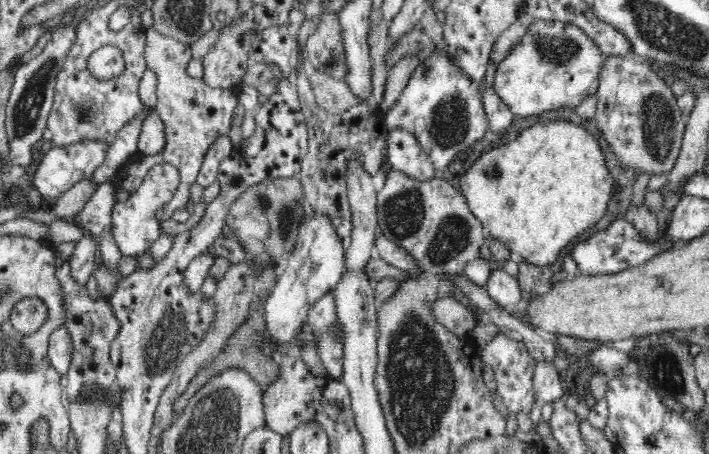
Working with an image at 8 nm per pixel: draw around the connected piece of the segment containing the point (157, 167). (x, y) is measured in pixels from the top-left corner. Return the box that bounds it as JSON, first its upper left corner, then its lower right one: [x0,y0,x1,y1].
[111,162,180,256]

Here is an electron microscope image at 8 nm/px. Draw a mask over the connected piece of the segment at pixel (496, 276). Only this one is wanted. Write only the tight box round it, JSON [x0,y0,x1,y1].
[485,270,523,310]

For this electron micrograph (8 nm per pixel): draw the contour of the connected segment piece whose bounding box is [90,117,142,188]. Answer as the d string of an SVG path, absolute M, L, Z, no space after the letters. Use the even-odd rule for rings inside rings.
M140 117L129 120L116 133L114 142L108 147L104 162L92 172L90 179L96 185L96 188L101 184L112 181L112 176L121 168L122 164L128 162L137 153L138 138L141 135L142 119Z

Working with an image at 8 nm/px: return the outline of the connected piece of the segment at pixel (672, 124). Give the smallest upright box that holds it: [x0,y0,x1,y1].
[595,53,686,175]

